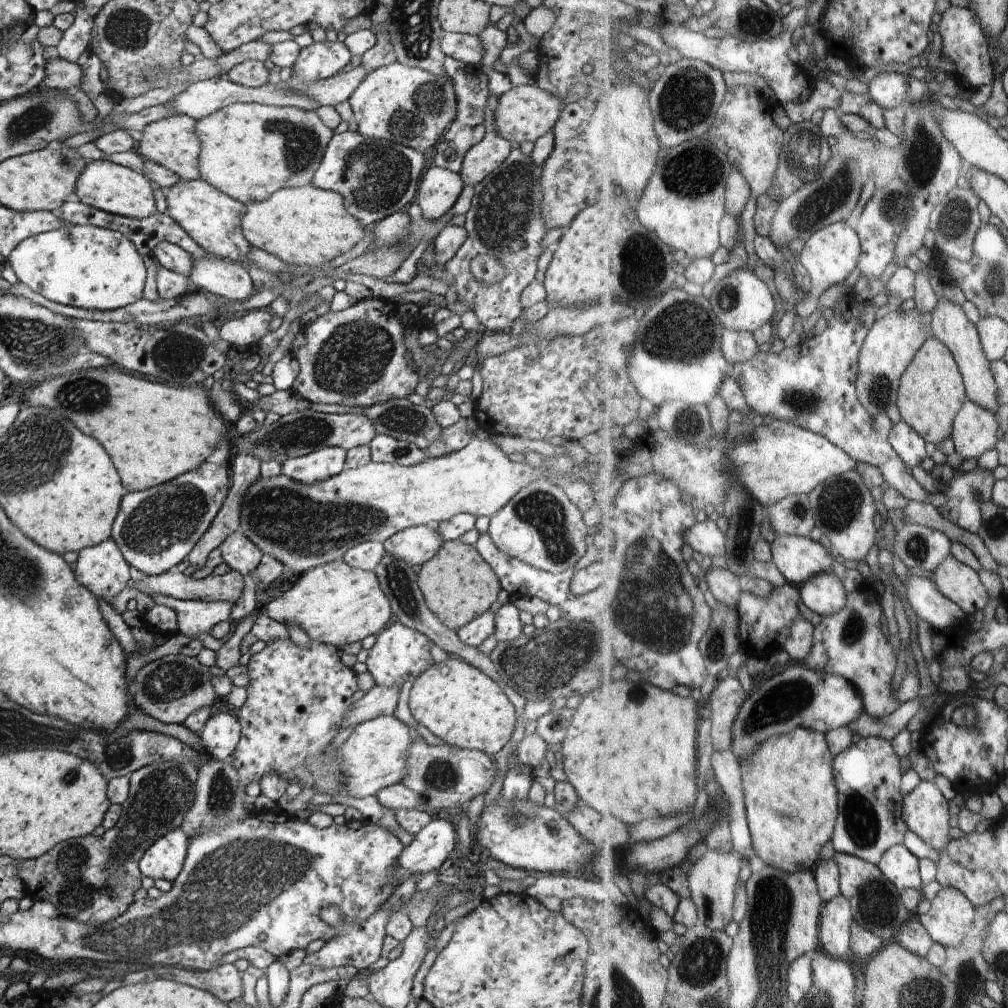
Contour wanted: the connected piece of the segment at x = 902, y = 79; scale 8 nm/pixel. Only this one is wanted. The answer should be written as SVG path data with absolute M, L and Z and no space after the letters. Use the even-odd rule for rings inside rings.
M886 71L880 73L870 83L869 94L872 101L878 102L888 110L906 104L908 98L906 75Z

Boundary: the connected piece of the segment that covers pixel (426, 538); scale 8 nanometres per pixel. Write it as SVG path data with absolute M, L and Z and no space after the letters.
M433 521L397 532L384 542L385 552L419 568L441 550L444 540L439 536L439 524Z

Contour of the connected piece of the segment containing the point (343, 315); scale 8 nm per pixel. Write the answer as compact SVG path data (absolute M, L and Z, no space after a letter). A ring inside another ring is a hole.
M376 297L366 298L345 310L330 310L296 334L290 354L298 360L300 372L291 388L300 397L314 404L344 404L362 408L393 398L406 398L416 392L418 374L412 369L410 360L415 359L417 349L408 346L404 334L406 329L397 310L392 310L392 304L386 306L385 301Z

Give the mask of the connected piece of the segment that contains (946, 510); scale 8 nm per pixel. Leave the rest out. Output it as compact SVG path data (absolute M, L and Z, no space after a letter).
M977 467L973 471L958 475L949 484L950 490L944 493L948 496L948 502L941 507L942 512L956 524L966 527L968 530L978 534L984 522L984 501L992 501L995 498L995 486L998 482L993 470Z

